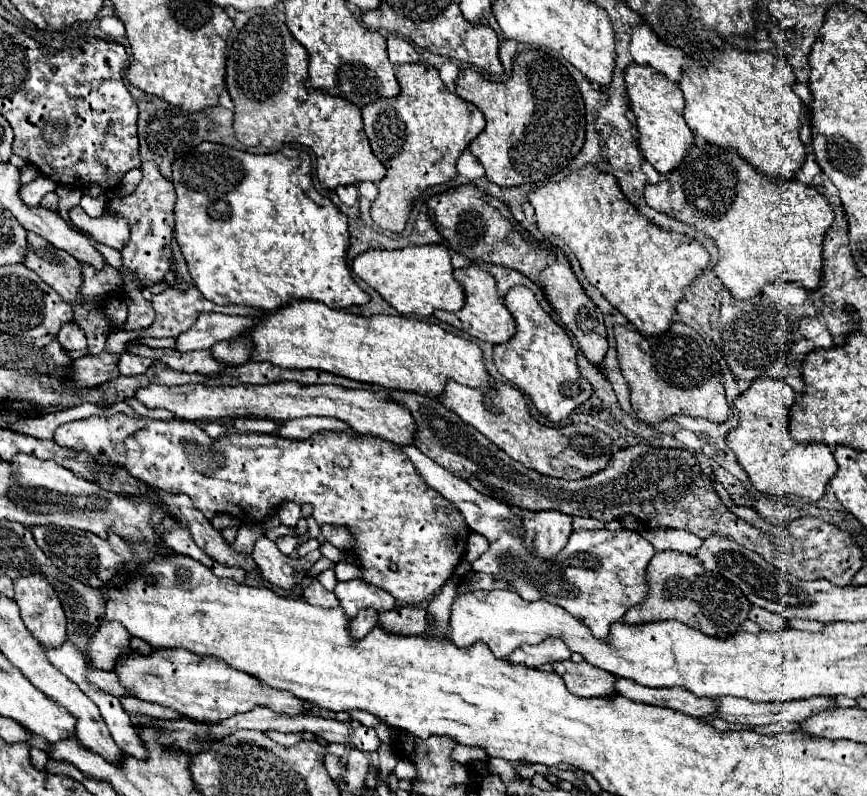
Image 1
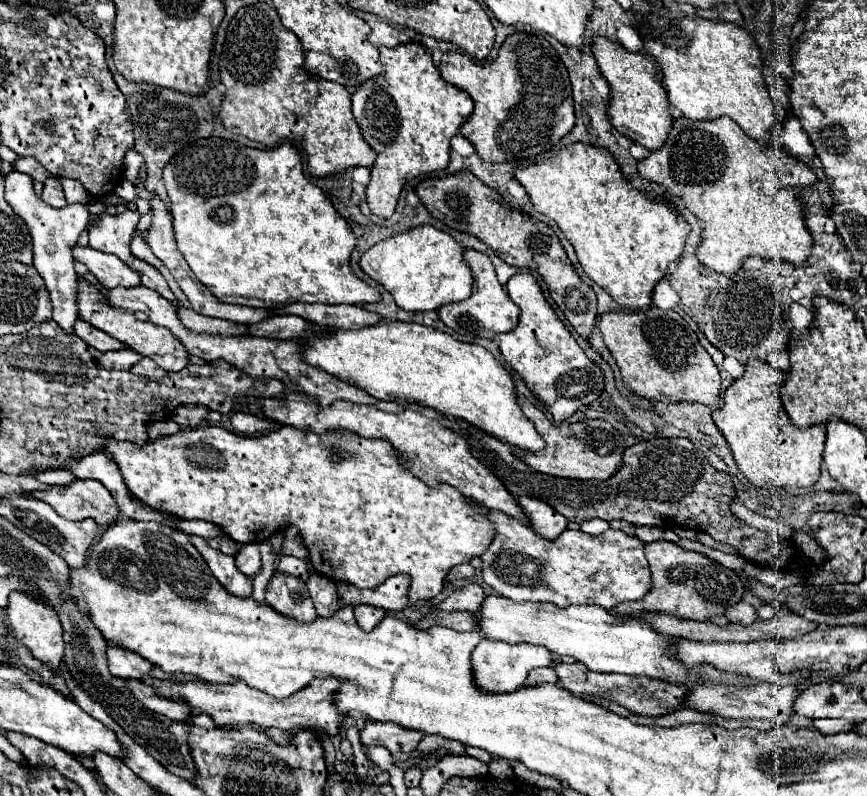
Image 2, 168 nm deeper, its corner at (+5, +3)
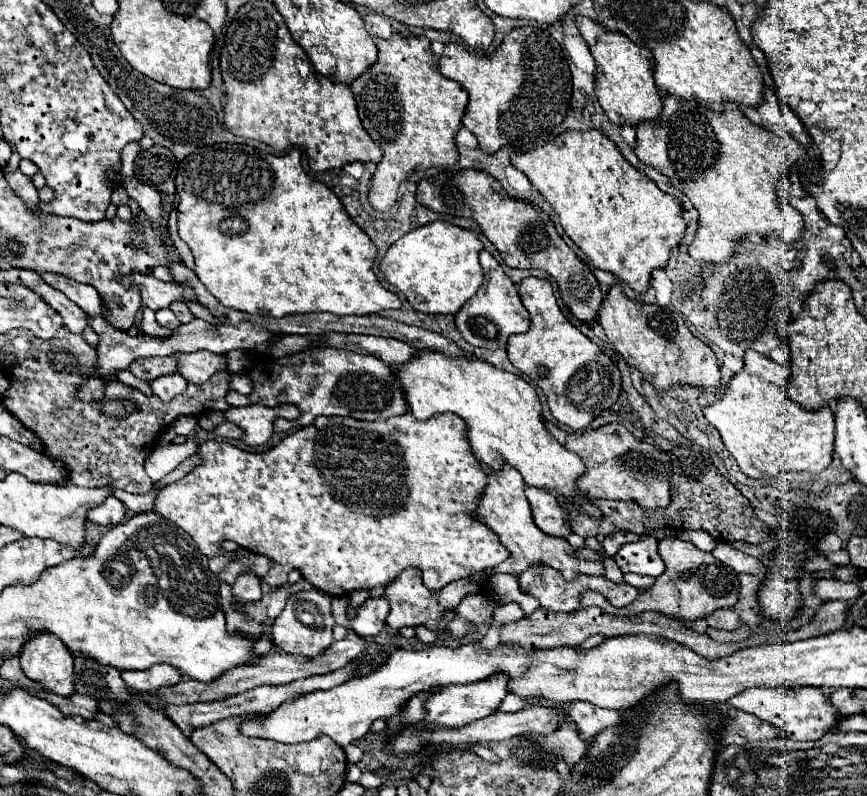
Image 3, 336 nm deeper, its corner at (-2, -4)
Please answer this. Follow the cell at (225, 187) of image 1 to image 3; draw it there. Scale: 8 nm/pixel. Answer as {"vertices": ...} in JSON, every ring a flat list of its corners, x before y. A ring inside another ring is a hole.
{"vertices":[[213,144,213,148,205,146,205,148,195,150,181,162,177,178,175,178,175,186,177,186,177,196,179,196,179,206,177,206,179,236,181,236,181,240,187,242,187,246,191,248,191,252,195,256,195,274,223,306,229,306,229,308,235,308,241,312,249,312,249,314,267,314,267,316,275,316,275,318,281,318,285,314,305,314,305,312,331,312,337,316,349,316,349,314,363,316,363,314,377,314,377,312,401,306,401,300,393,292,383,288,371,270,373,258,377,256,375,244,349,218,341,200,333,192,325,184,315,182,305,174,305,170,301,168,301,154,297,148,293,148,287,154,275,156,275,154,267,154,263,150,257,150,253,146,243,146,243,144]]}

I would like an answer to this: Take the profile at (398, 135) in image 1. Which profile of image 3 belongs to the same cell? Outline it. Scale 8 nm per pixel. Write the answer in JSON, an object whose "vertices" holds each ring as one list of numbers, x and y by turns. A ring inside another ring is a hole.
{"vertices":[[393,34,389,40,377,40,377,48,377,62,351,84,351,90,365,130,383,150,377,172,371,178,369,202,375,210,389,212,397,202,399,184,409,172,419,170,419,166,427,170,433,166,445,168,457,164,459,152,455,134,461,128,469,96,461,84,439,72,427,38,401,38,401,34]]}

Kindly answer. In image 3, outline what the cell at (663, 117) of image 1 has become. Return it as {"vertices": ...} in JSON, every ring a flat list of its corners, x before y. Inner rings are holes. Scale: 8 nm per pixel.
{"vertices":[[579,16,577,26,581,36,585,38,595,64,597,64,597,86,595,94,599,98,601,108,609,116,609,120,617,126,639,126,641,122,655,122,661,116,663,104,659,90,653,82,653,56,645,46,633,44,621,32,605,30,601,24]]}

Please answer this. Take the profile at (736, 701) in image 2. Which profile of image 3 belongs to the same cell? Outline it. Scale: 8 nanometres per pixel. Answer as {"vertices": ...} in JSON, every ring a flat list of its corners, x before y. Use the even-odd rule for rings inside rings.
{"vertices":[[749,688,747,692,733,696,731,706,749,712,763,722,769,722,791,740,817,740,839,720,839,712,817,688]]}

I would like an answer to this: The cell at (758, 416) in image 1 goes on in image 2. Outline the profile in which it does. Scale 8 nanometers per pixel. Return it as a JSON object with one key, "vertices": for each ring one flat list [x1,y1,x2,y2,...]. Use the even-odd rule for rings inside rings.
{"vertices":[[748,359,742,377,730,383,724,391,722,407,712,413,712,419,728,441,738,469,756,487,812,487,820,477,822,451,826,441,826,425,798,429,780,399,784,374,770,363]]}

